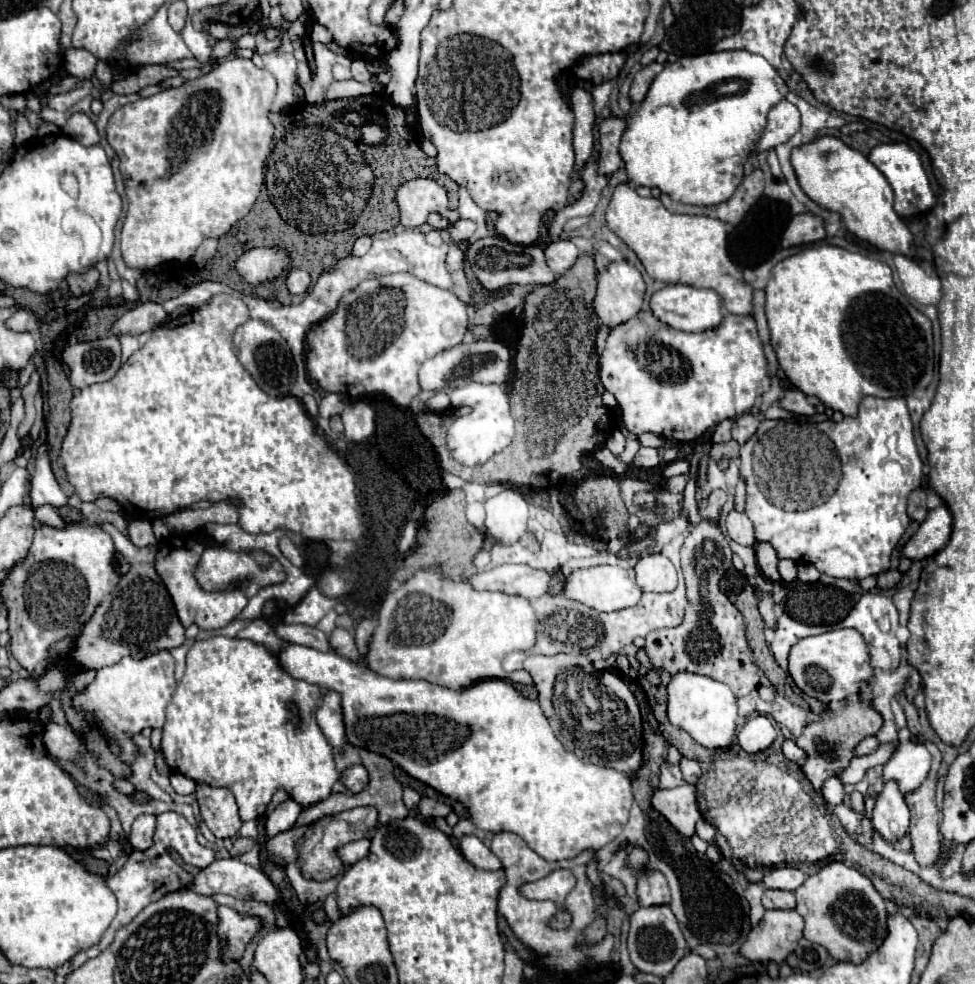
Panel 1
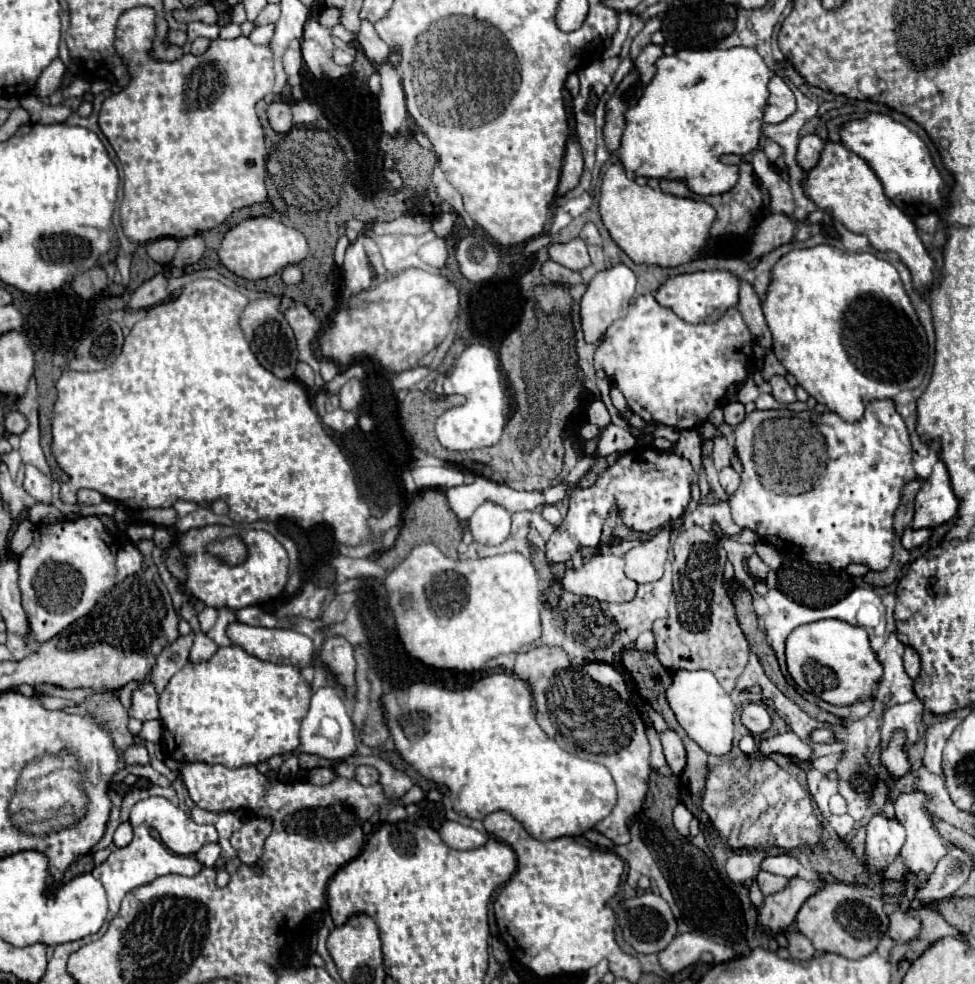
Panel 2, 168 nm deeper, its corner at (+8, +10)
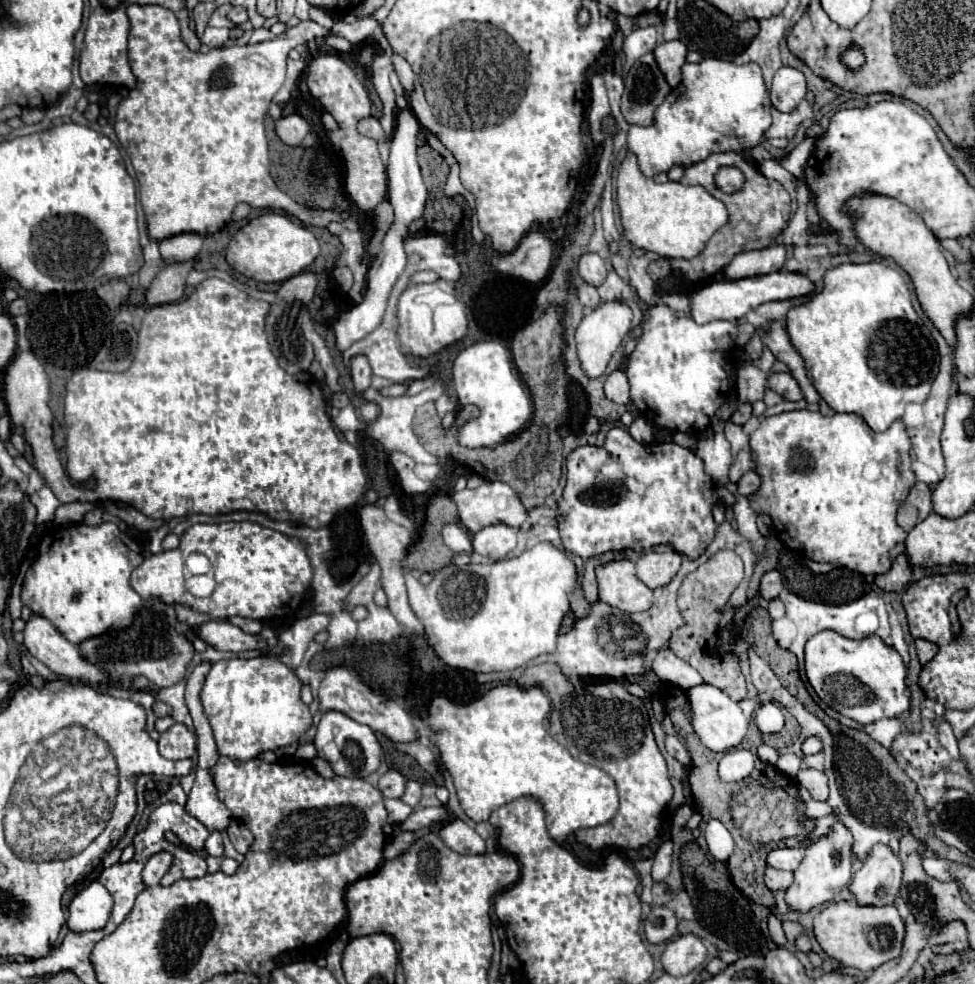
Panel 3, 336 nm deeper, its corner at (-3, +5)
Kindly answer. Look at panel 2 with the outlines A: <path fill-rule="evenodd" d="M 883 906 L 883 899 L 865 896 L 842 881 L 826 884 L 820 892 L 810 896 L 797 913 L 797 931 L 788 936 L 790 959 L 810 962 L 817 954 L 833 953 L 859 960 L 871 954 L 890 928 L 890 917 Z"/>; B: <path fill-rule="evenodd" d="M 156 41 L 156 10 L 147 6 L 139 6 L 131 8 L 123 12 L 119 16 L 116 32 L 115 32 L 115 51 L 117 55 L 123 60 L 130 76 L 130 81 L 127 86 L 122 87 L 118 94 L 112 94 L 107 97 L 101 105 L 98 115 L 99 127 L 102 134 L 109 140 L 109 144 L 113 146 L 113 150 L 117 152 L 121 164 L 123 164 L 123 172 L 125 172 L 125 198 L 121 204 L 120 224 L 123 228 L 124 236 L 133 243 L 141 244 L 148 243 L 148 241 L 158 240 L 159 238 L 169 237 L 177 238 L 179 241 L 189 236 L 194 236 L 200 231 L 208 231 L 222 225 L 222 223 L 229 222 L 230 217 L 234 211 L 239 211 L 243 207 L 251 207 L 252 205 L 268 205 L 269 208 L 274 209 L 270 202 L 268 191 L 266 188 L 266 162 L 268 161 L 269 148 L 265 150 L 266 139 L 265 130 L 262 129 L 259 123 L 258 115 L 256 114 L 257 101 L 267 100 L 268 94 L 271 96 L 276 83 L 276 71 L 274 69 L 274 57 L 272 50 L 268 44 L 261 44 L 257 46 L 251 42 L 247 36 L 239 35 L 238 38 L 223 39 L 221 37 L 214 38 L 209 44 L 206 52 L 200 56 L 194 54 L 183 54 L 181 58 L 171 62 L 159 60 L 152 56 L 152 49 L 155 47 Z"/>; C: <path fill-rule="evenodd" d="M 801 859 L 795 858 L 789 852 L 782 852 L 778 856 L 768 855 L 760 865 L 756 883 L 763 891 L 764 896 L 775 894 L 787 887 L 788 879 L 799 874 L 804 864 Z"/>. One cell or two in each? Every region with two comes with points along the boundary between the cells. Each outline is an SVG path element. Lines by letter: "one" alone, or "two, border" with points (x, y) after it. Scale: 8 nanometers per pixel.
A: two, border (797, 931), (810, 941), (817, 953)
B: one
C: two, border (761, 869), (775, 873), (788, 878)

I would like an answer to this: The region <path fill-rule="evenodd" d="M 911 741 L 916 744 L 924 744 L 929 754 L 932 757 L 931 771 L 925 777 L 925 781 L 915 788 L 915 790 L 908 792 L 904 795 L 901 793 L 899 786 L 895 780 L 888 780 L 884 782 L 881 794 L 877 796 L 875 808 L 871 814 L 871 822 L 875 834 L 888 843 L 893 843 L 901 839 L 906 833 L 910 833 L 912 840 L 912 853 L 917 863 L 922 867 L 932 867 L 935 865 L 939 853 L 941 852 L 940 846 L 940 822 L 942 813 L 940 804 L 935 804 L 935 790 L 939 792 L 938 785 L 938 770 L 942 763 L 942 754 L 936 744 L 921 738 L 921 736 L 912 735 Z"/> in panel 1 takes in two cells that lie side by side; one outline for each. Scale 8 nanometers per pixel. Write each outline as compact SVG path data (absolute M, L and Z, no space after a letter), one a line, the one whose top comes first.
M912 735L911 741L916 744L924 744L929 754L932 757L931 771L928 776L925 777L925 781L915 788L915 790L908 792L905 795L905 803L910 810L910 838L912 840L912 853L917 863L922 867L932 867L935 865L939 853L941 852L940 846L940 822L942 819L942 813L940 804L935 804L935 790L939 792L938 785L938 770L942 763L942 754L936 744L921 738L921 736Z
M895 780L884 782L874 807L870 820L879 838L891 844L910 831L910 810Z

